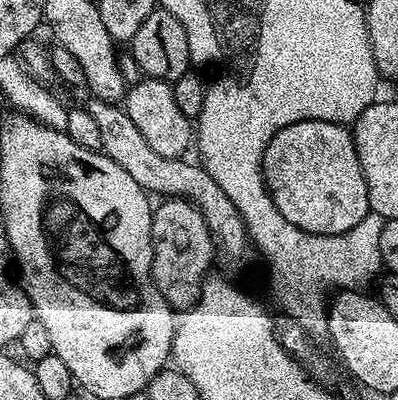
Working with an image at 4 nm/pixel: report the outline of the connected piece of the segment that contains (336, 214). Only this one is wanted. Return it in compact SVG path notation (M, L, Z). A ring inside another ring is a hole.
M329 121L290 123L290 127L282 127L282 131L270 139L262 159L262 171L264 185L268 188L274 207L278 207L278 211L282 211L282 216L289 223L294 223L294 227L302 227L302 231L314 235L342 235L350 231L350 227L358 227L358 223L369 220L366 179L358 163L351 128Z

